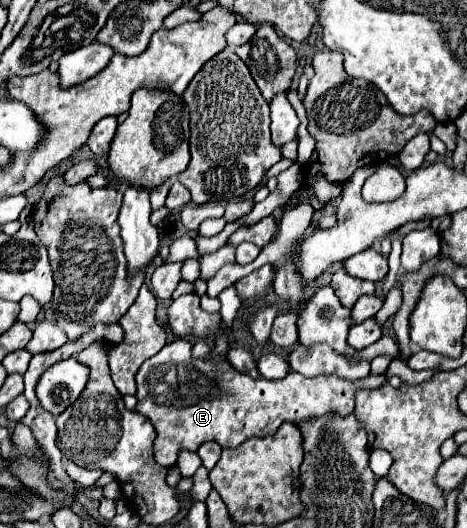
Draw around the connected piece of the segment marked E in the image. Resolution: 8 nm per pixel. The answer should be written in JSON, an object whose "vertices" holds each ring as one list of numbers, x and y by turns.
{"vertices":[[225,327,215,337,207,359,195,359,191,355,191,343,179,339,165,345,137,371,135,411,145,415,155,427,157,437,153,441,153,457,159,465,173,467,179,451,197,451,205,441,215,441,221,447,237,447,245,439,277,433,285,421,299,423,331,411,349,415,353,413,357,389,375,389,387,379,385,373,369,373,363,379,349,381,335,375,305,377,295,371,289,371,289,375,279,381,263,377,251,379,249,375,235,371,225,357,229,333,231,329]]}

